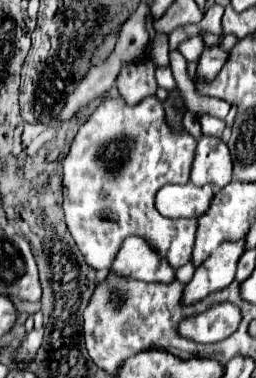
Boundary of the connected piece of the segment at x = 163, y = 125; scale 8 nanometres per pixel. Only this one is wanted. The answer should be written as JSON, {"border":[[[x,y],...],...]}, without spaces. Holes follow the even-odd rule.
{"border":[[[156,95],[144,97],[134,107],[126,105],[122,97],[108,97],[94,109],[76,133],[70,153],[64,159],[66,223],[90,267],[96,271],[110,269],[122,241],[130,235],[146,237],[174,267],[190,261],[196,219],[162,217],[154,207],[154,195],[168,183],[188,183],[194,141],[192,135],[178,135],[168,127]],[[122,147],[128,149],[126,155],[122,155]],[[106,149],[114,149],[110,153],[112,159],[122,155],[118,167],[104,167]]]}

